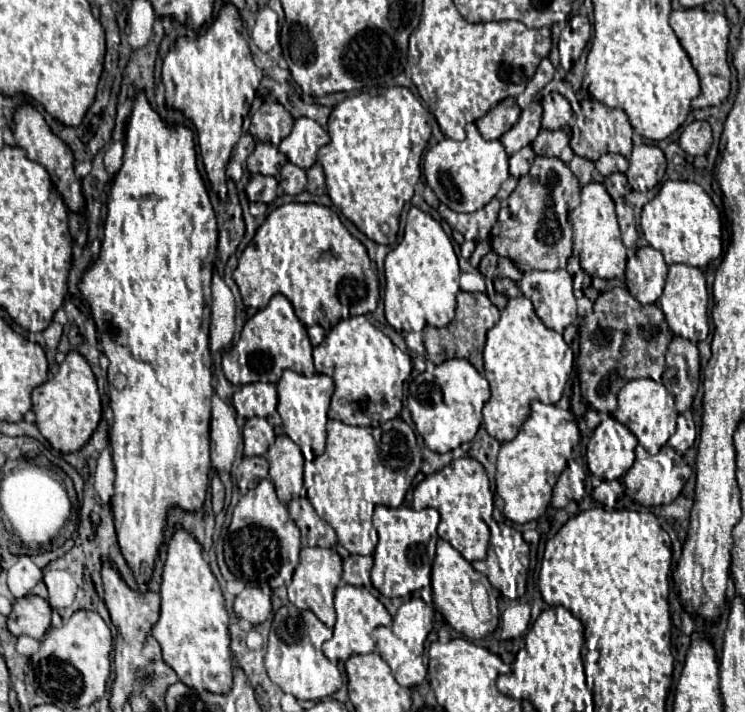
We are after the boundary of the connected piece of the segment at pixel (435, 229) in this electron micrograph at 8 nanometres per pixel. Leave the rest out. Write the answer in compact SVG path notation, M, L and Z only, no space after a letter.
M411 207L407 215L407 225L405 225L405 235L403 241L389 251L384 262L385 285L383 301L385 301L385 317L389 325L393 325L399 333L407 331L423 331L425 325L433 327L445 327L451 323L455 317L455 295L459 293L459 277L461 269L457 263L455 249L451 245L451 239L443 231L443 227L427 213L423 213L417 207Z

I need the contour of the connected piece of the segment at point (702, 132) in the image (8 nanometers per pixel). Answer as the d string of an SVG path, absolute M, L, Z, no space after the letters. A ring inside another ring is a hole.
M693 121L689 125L685 125L681 137L679 137L679 145L685 153L689 155L705 155L711 147L711 127L707 121Z

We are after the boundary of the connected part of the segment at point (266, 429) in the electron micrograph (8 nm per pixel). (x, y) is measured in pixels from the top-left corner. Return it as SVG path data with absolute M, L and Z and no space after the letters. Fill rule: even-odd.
M251 417L247 419L243 427L243 441L245 441L245 455L265 455L269 445L275 441L273 427L267 423L267 419Z

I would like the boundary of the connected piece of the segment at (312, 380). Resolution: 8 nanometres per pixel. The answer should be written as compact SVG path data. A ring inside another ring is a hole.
M287 369L283 371L277 383L277 391L279 391L277 411L283 419L283 431L301 447L307 461L319 457L325 449L325 423L327 423L329 399L333 395L333 379L319 373L315 373L313 377L305 377Z

